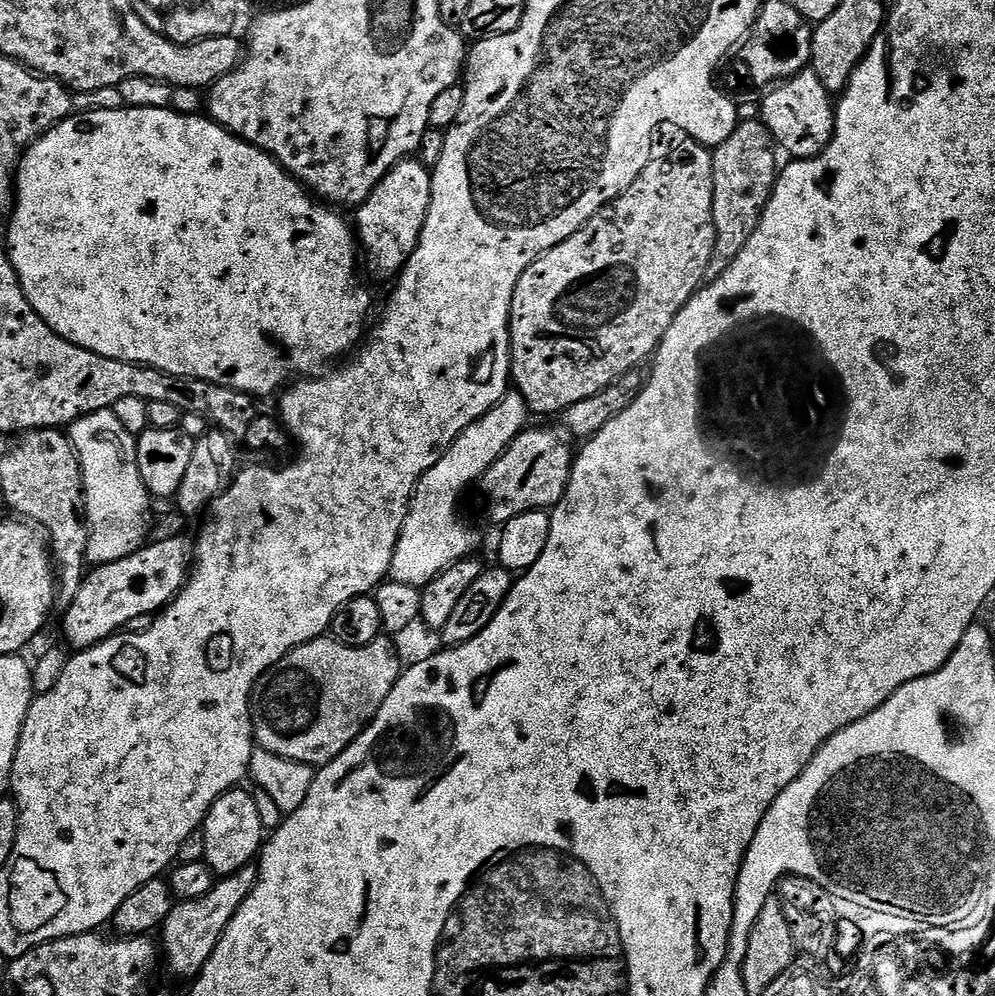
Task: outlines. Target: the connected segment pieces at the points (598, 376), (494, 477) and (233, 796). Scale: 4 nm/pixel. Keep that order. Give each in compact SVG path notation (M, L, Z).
M688 142L681 152L668 156L665 160L653 158L648 165L634 178L627 190L620 194L617 200L612 200L605 208L598 210L590 222L581 224L580 229L572 233L570 238L554 246L546 254L539 256L533 264L525 270L522 278L518 278L518 286L514 290L512 303L508 305L508 350L510 353L510 380L515 391L522 394L529 413L540 416L552 416L574 406L574 402L582 402L582 398L591 398L599 392L605 392L611 384L624 375L639 369L644 359L651 357L660 347L666 330L674 322L674 318L686 306L686 302L700 291L705 283L706 262L710 262L710 254L714 250L714 166L712 152L699 142Z
M531 428L516 435L511 446L479 481L478 488L484 491L488 512L496 526L503 526L516 515L528 511L551 509L564 496L568 485L574 448L567 444L567 439L560 440L559 431L556 433L548 428Z
M237 786L229 790L226 794L222 794L215 802L214 806L210 806L207 816L204 818L202 831L204 833L204 863L212 869L217 877L229 876L238 870L242 870L242 866L253 863L259 857L262 851L262 845L266 840L266 832L264 836L264 820L260 817L260 808L256 805L256 800L248 792L243 792L243 787Z

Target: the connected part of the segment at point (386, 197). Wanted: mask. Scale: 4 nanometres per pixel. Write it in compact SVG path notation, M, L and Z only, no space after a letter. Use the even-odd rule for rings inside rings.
M419 158L399 160L374 186L370 198L355 209L354 228L362 256L368 259L368 268L376 276L392 276L403 273L414 250L420 247L422 226L428 223L430 202L434 198L434 176Z

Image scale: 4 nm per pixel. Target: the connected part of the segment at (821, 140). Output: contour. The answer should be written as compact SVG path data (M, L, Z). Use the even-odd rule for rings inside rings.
M811 70L800 72L797 76L789 76L763 93L764 101L760 104L758 119L770 130L773 141L781 149L789 152L792 160L809 160L826 146L830 146L830 138L834 134L834 96L818 82Z

